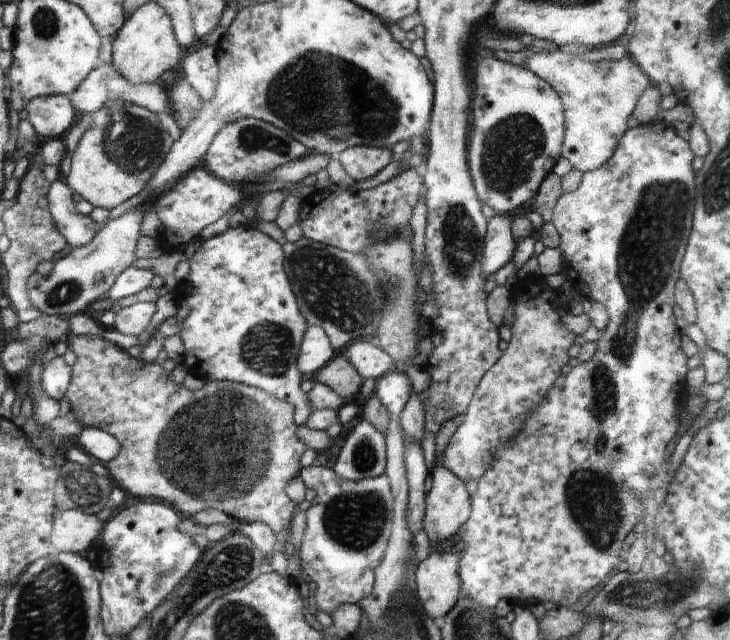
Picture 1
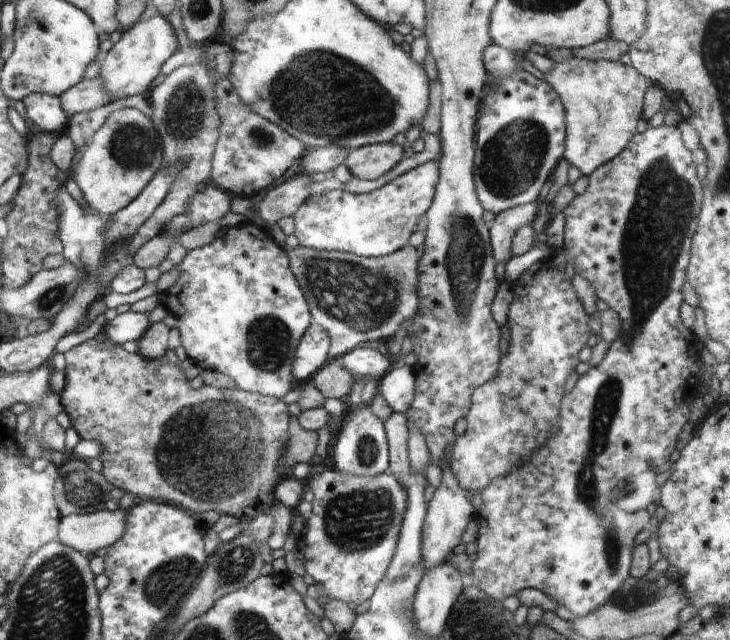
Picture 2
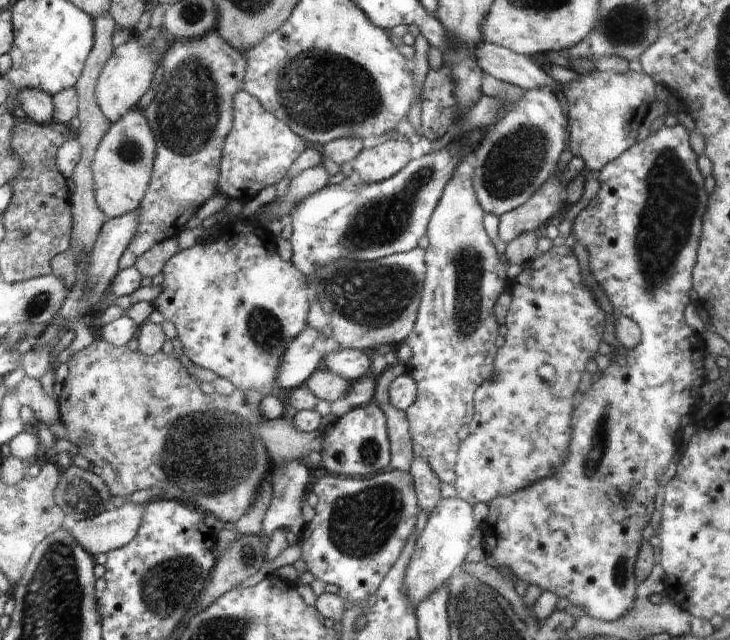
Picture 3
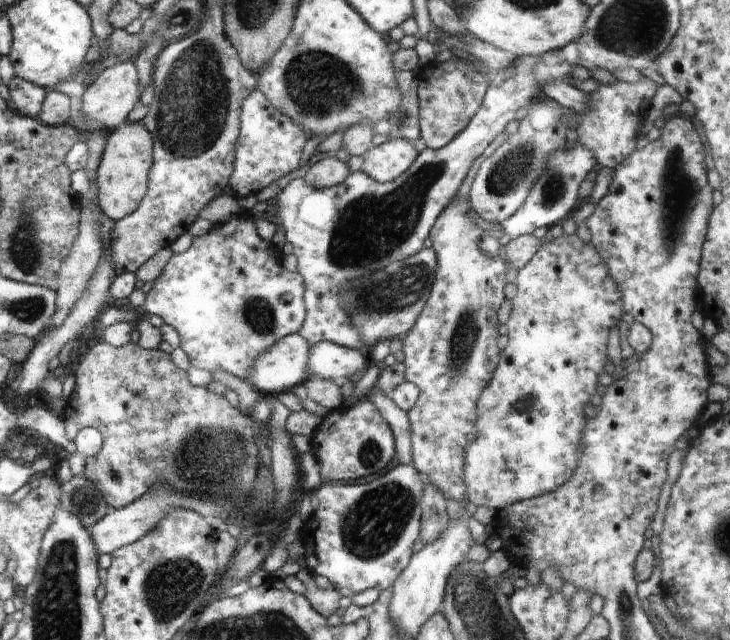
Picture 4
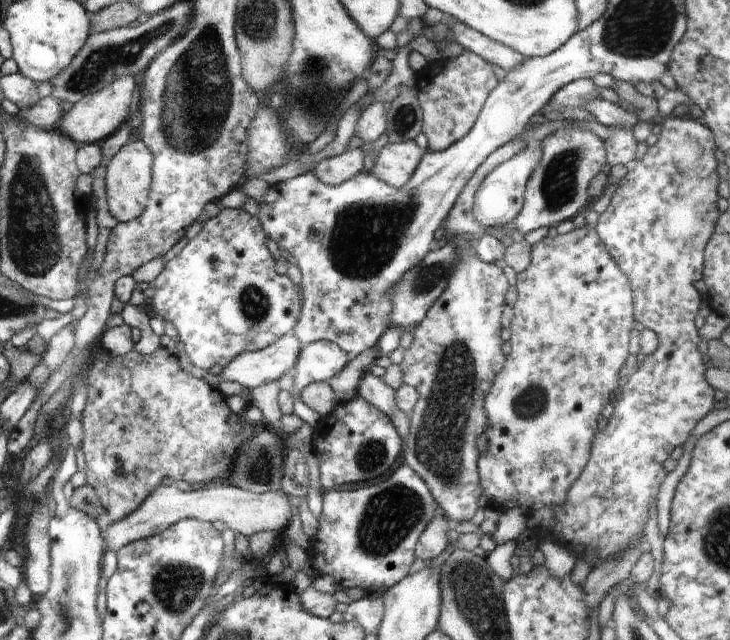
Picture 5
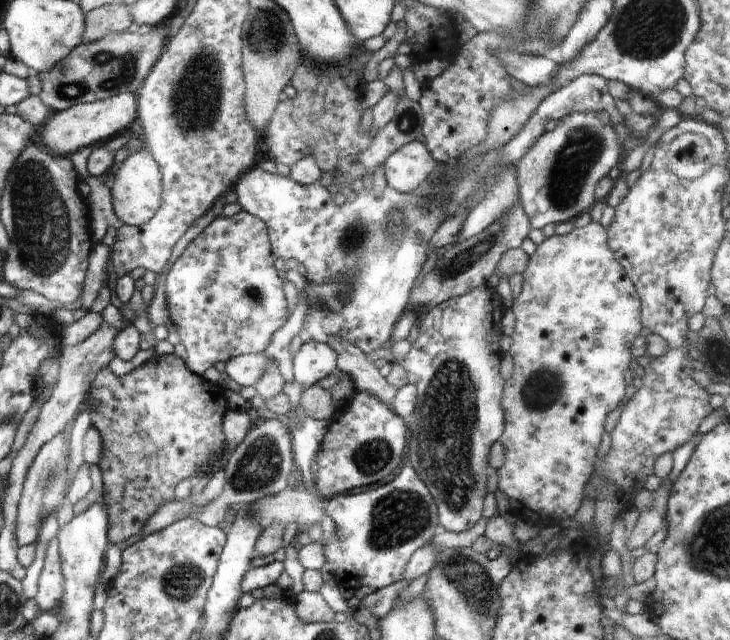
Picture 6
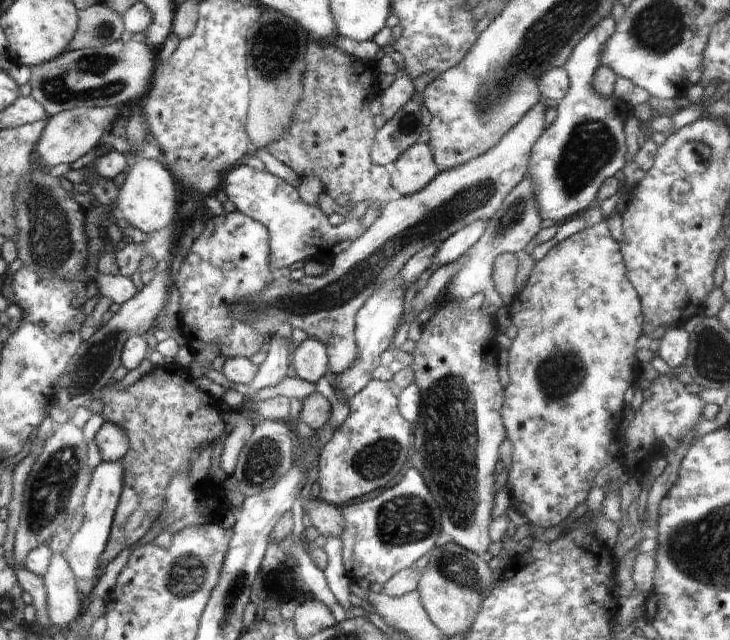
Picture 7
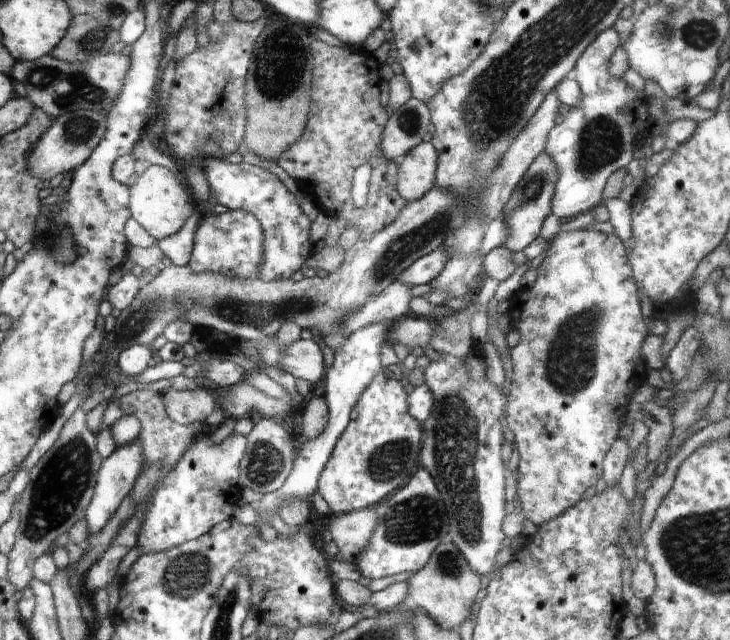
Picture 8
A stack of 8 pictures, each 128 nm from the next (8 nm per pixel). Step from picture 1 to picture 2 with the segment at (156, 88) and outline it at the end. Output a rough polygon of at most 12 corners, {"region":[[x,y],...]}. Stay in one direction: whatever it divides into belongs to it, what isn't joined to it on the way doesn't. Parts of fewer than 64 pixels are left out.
{"region":[[100,77],[80,81],[59,97],[74,114],[100,107],[105,90]]}

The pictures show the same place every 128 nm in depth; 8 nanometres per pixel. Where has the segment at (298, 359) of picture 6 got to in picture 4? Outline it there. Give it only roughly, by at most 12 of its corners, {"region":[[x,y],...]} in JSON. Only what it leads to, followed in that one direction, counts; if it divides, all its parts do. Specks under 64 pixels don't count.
{"region":[[322,341],[306,376],[340,384],[369,364],[368,352]]}

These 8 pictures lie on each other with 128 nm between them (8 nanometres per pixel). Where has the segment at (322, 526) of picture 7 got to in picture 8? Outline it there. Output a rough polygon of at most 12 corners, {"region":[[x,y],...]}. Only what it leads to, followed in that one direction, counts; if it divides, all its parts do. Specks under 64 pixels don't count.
{"region":[[373,508],[329,516],[340,560],[352,562],[377,522]]}

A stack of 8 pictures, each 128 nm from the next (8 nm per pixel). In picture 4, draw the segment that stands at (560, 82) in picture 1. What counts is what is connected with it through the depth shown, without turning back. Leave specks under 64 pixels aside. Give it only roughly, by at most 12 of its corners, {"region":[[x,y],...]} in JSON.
{"region":[[616,79],[590,93],[580,144],[598,167],[636,150],[657,87]]}

